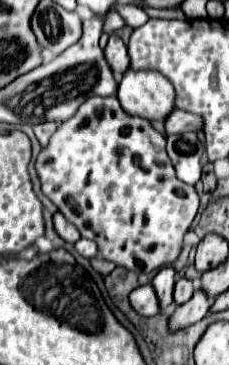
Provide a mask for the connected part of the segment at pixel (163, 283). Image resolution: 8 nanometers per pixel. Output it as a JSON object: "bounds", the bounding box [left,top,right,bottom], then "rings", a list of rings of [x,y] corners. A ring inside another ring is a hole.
{"bounds":[151,265,177,309],"rings":[[[167,265],[167,267],[159,269],[159,273],[155,275],[155,279],[151,281],[151,285],[155,287],[157,297],[159,297],[159,301],[161,301],[161,309],[163,309],[163,307],[167,307],[167,305],[173,301],[175,275],[177,275],[177,271],[175,271],[171,265]]]}

